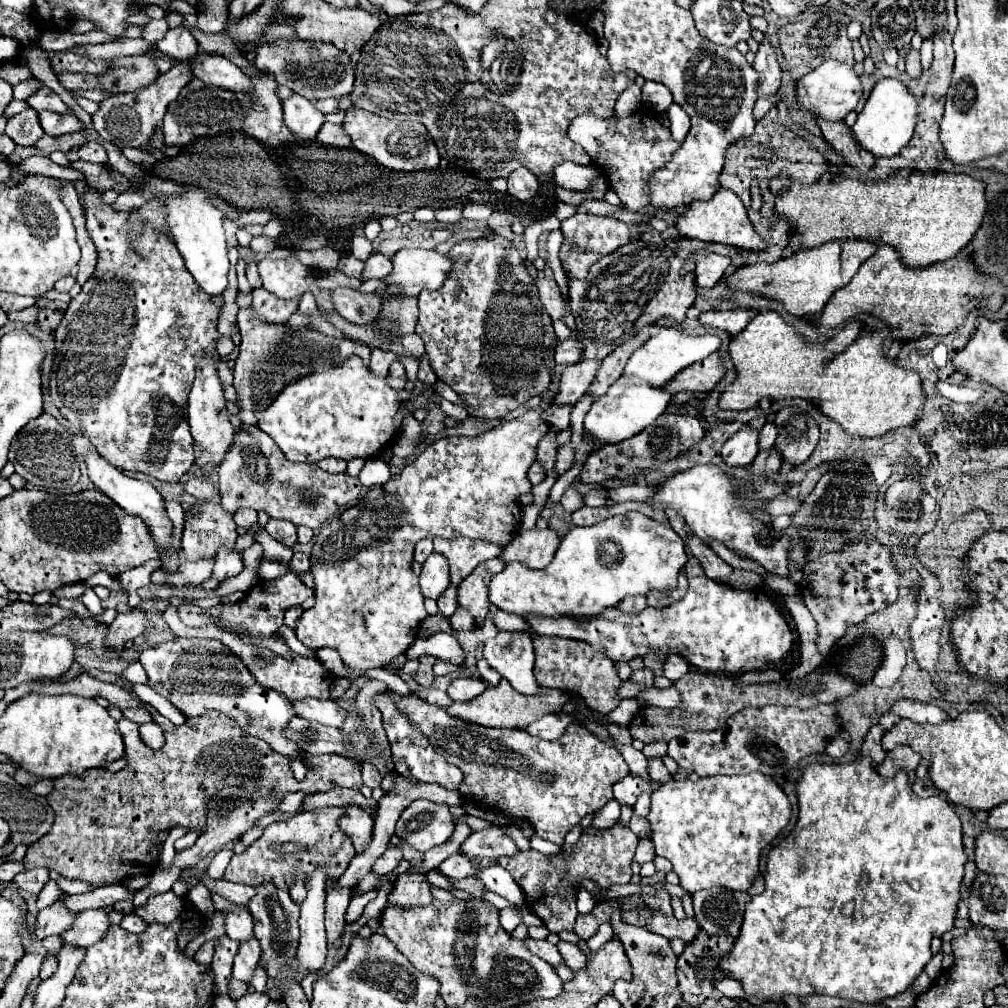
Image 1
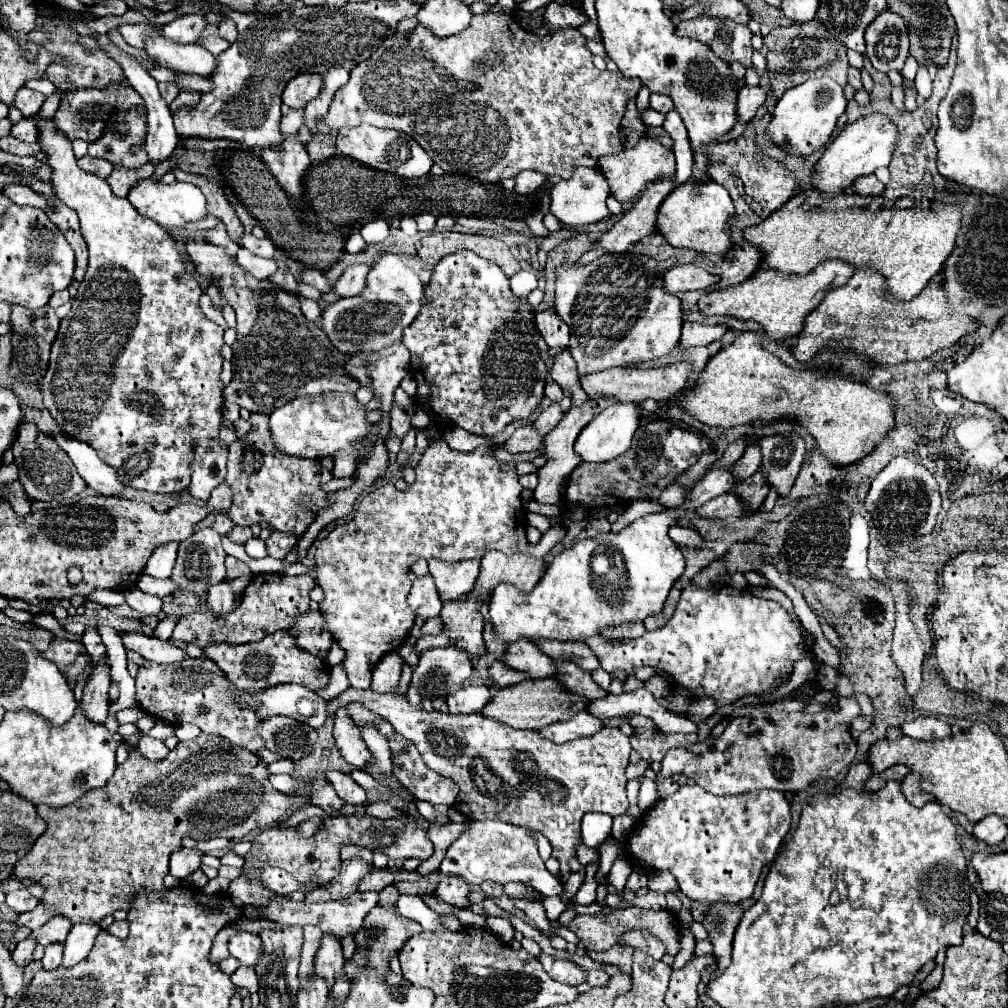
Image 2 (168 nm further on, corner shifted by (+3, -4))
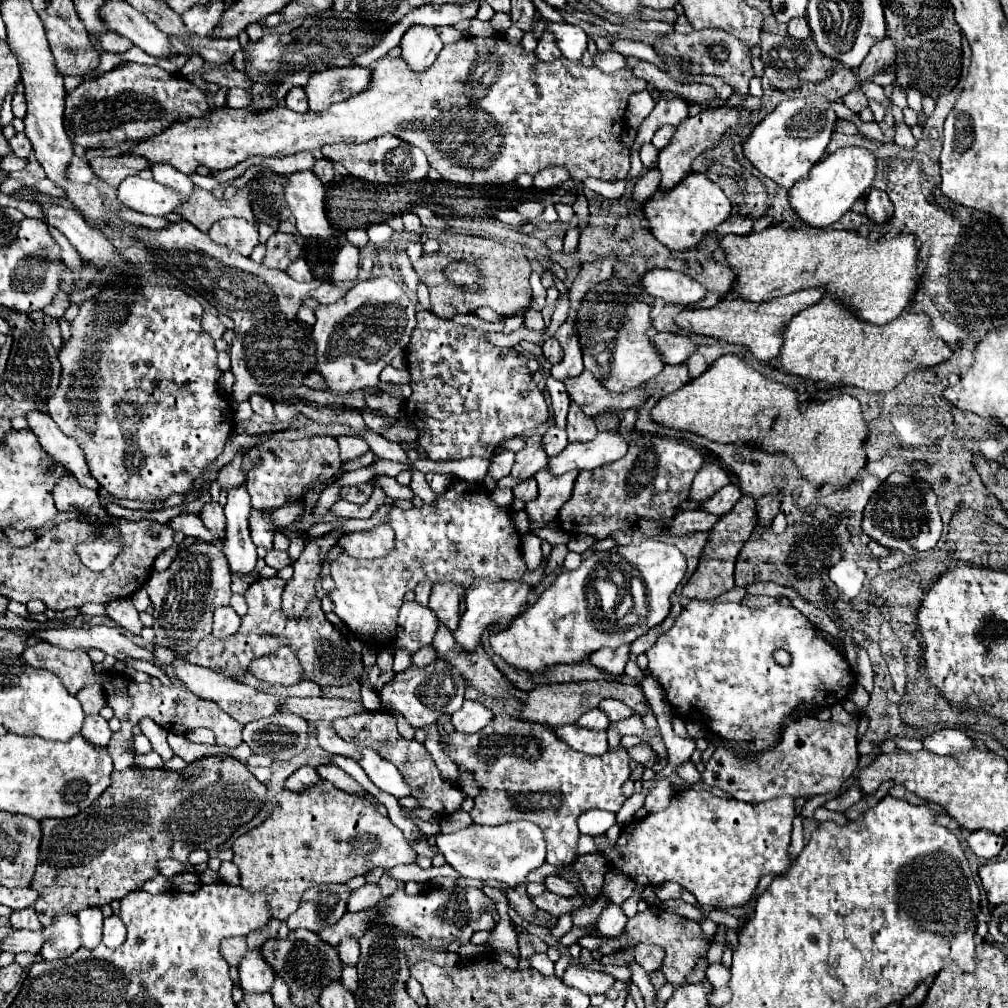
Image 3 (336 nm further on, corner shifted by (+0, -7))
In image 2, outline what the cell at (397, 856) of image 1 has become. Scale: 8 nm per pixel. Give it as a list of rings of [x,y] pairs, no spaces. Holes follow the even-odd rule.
[[[386,869],[382,871],[370,871],[362,881],[360,881],[360,891],[382,891],[386,885],[390,883],[398,883],[398,881],[416,882],[425,880],[418,873],[390,873]]]

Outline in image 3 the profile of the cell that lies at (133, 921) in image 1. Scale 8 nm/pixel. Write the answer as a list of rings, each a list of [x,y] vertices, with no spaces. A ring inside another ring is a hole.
[[[111,916],[111,918],[105,918],[105,924],[103,924],[103,944],[107,948],[117,948],[125,942],[125,924],[121,922],[119,916]]]

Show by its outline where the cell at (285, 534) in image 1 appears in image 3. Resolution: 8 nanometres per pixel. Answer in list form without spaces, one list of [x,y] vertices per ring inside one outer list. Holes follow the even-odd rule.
[[[273,548],[273,550],[267,552],[265,562],[267,562],[271,568],[281,570],[281,568],[285,568],[285,566],[291,564],[291,558],[289,558],[289,552],[285,552],[285,550],[275,550],[275,548]]]

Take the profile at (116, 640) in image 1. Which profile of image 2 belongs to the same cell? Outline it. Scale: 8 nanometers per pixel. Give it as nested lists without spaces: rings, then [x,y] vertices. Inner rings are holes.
[[[100,663],[94,671],[94,675],[88,679],[84,693],[82,693],[82,711],[84,715],[94,721],[94,723],[104,723],[108,717],[108,687],[110,687],[110,677],[108,677],[110,667],[106,663]]]

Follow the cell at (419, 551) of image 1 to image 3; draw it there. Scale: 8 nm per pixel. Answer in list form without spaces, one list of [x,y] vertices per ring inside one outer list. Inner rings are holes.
[[[425,578],[415,588],[415,600],[419,600],[421,604],[427,604],[429,602],[429,594],[431,594],[431,582]]]

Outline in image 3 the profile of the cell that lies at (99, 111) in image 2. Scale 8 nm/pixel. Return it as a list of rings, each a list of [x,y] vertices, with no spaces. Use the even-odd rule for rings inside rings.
[[[129,62],[127,66],[117,66],[111,72],[105,72],[95,82],[83,82],[65,98],[65,130],[69,138],[83,148],[113,148],[123,140],[139,140],[161,134],[169,124],[181,118],[181,114],[191,118],[201,118],[209,114],[209,102],[203,90],[189,84],[179,74],[169,74],[157,66],[141,66]]]

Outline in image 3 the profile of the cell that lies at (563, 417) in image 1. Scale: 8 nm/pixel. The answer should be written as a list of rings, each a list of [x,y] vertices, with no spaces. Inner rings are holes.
[[[501,450],[491,458],[491,466],[489,466],[489,476],[493,476],[495,480],[501,480],[505,476],[509,476],[511,468],[515,464],[515,452],[513,450]]]

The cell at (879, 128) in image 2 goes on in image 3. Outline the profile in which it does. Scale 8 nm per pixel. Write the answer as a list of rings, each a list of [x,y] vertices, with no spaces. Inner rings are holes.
[[[845,146],[837,152],[825,156],[821,162],[817,162],[807,180],[795,182],[795,186],[789,190],[789,200],[795,212],[803,222],[809,226],[831,226],[837,222],[847,210],[851,210],[853,202],[867,194],[867,190],[873,184],[873,178],[877,174],[877,156],[867,148],[857,146]]]

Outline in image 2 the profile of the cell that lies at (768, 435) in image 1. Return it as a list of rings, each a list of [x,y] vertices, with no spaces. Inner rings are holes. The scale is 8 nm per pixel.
[[[756,443],[748,445],[742,459],[734,463],[732,467],[732,475],[736,477],[736,481],[744,481],[748,479],[750,475],[754,475],[758,469],[760,469],[760,463],[762,463],[762,453],[760,453],[760,447]]]

